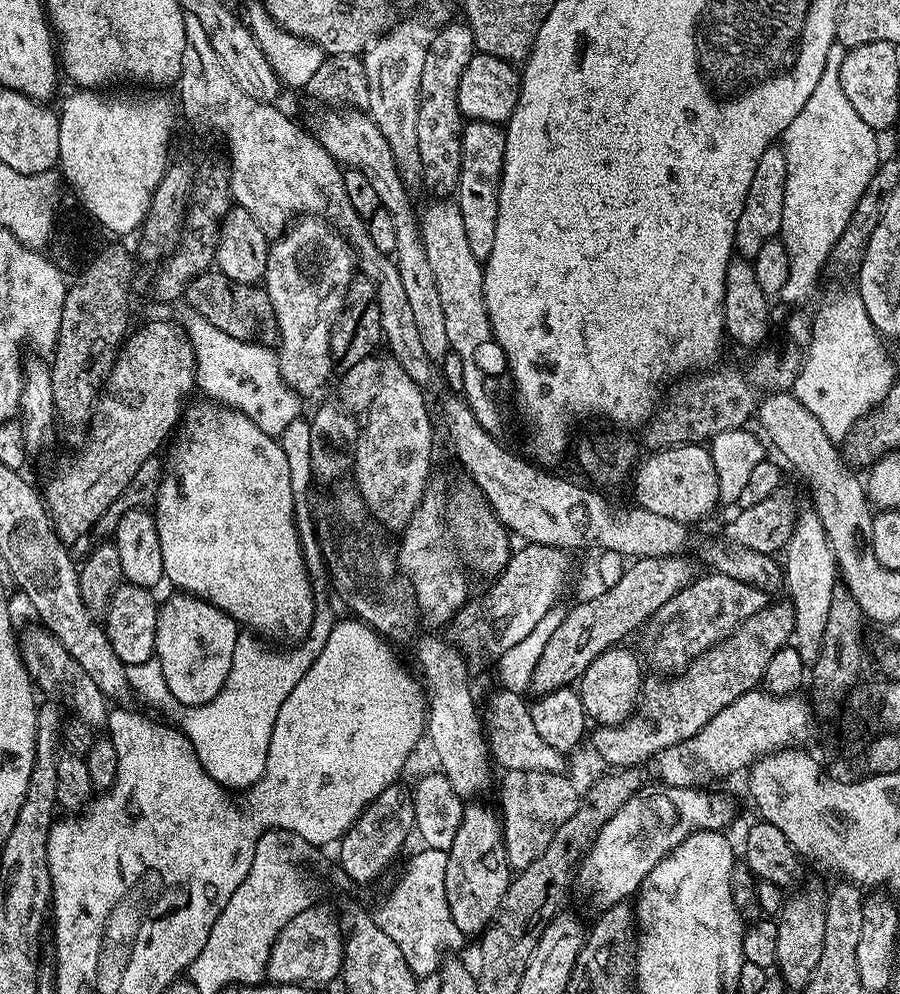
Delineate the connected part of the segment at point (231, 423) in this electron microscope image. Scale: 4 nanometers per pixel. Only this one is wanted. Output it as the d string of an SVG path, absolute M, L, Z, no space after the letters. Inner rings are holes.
M219 402L206 403L208 404L196 404L193 408L191 405L183 413L182 423L167 449L167 452L169 451L168 460L166 456L162 464L160 489L156 495L154 515L158 530L158 542L162 546L162 566L167 583L172 583L176 587L173 589L179 590L181 593L199 596L201 600L210 601L214 606L221 608L230 618L234 618L237 625L243 626L261 637L273 636L276 640L292 640L288 642L303 641L312 630L316 613L316 593L314 583L312 584L311 578L308 577L308 568L304 565L304 556L300 553L300 536L296 533L298 513L295 510L294 494L291 493L290 469L286 454L283 453L277 437L263 433L251 421L251 418L240 412L239 409L227 407Z

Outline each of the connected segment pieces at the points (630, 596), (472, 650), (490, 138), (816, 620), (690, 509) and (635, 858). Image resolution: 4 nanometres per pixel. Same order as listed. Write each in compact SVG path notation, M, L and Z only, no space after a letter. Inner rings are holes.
M687 555L642 556L631 561L632 564L620 577L609 583L604 594L590 601L573 603L567 609L565 620L550 637L538 664L534 668L531 691L536 694L553 692L559 688L575 685L580 675L588 669L590 662L598 658L608 648L617 647L635 628L643 629L654 613L674 594L678 594L694 579L692 564Z
M529 543L520 547L524 548L517 547L508 557L507 566L495 577L496 582L489 590L488 597L469 599L450 621L450 628L456 631L455 647L463 652L469 665L484 664L487 660L496 662L510 646L517 645L545 617L546 612L558 604L558 598L568 584L568 571L571 570L572 564L568 561L569 553L565 549Z
M469 119L460 134L460 177L456 183L454 203L460 208L470 251L481 262L488 260L490 250L494 250L494 234L498 231L498 194L503 169L504 128L490 121Z
M812 506L806 507L796 517L796 529L782 549L782 584L792 597L790 603L796 614L796 628L792 632L791 643L802 654L806 666L815 665L824 645L826 618L830 614L832 594L838 586L836 558L831 542L824 532L822 520Z
M677 444L674 448L661 448L645 455L634 472L636 500L639 507L650 510L650 514L662 514L662 518L674 518L674 522L695 526L704 520L720 504L718 474L714 470L714 458L704 444Z
M656 786L653 792L641 790L635 796L631 796L624 805L617 810L610 819L598 830L598 834L592 839L592 844L574 872L574 884L588 895L590 903L596 910L603 910L623 904L629 898L635 897L639 892L646 874L662 862L679 846L690 834L695 832L719 832L727 829L727 824L732 820L732 800L723 796L720 792L703 792L703 787L694 788L670 788Z

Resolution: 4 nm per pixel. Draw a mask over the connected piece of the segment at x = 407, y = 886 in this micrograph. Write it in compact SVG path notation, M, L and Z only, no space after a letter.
M433 848L419 849L408 862L404 874L393 888L385 904L373 911L376 926L400 947L408 968L417 978L439 971L444 953L458 950L466 942L454 925L446 902L446 858L448 853Z

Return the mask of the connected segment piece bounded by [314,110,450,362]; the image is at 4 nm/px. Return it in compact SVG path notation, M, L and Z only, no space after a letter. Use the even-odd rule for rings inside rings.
M328 110L325 112L328 113L314 129L316 141L335 158L337 164L344 168L362 170L362 174L366 174L366 179L378 194L381 208L390 214L390 219L394 222L394 230L397 232L394 241L394 259L398 266L398 274L402 274L402 287L406 290L406 298L410 298L410 310L414 314L414 323L418 325L418 338L422 338L422 350L426 350L426 354L433 362L443 362L450 356L450 338L446 338L446 317L438 295L438 282L434 282L434 273L430 270L430 262L426 258L426 246L422 242L417 213L415 211L412 213L412 202L408 198L410 190L405 187L398 174L394 154L390 154L390 142L386 142L386 138L382 138L382 130L378 130L378 126L372 121L367 111Z

